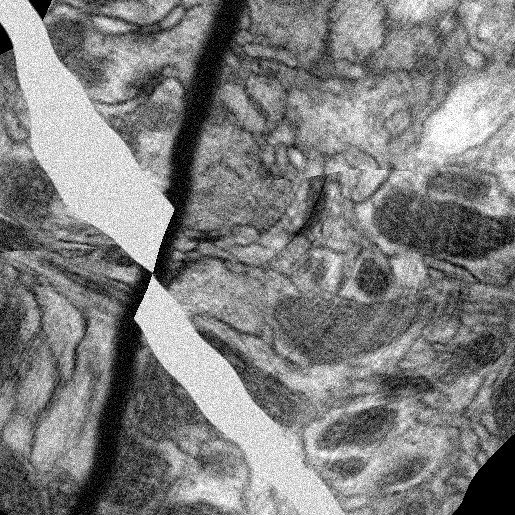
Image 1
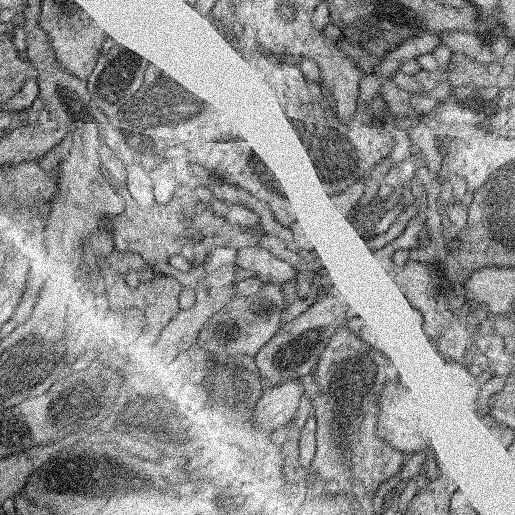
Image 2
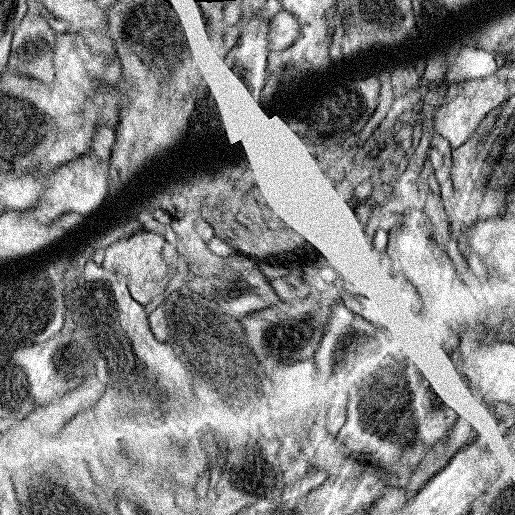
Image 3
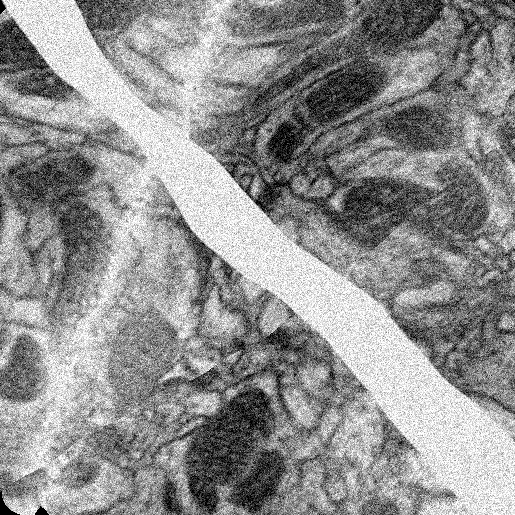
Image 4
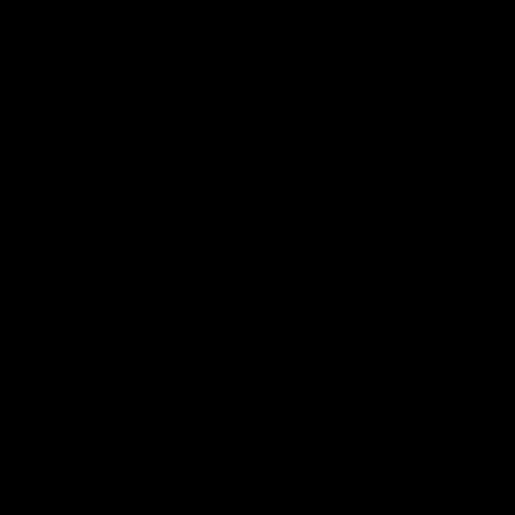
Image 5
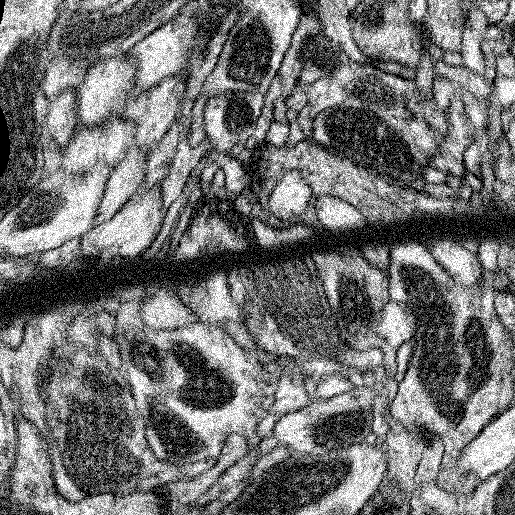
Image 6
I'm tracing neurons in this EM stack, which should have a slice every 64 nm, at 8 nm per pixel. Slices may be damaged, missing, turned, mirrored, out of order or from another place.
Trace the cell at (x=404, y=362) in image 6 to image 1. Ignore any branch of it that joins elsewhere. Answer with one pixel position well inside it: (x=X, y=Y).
(x=450, y=268)

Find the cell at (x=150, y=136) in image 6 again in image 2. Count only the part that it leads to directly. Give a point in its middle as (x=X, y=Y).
(x=28, y=182)

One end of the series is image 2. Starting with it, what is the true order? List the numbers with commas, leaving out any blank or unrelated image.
2, 3, 1, 4, 6

